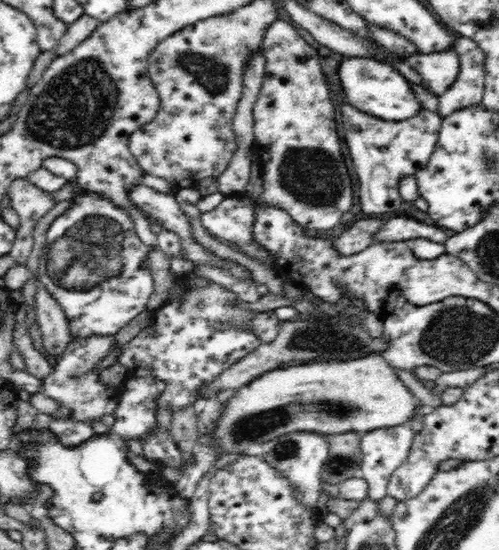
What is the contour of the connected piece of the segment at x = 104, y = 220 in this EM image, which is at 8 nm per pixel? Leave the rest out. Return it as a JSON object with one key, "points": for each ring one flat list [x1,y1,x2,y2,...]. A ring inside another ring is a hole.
{"points":[[77,190,70,207,55,218,45,235,44,252,39,256,38,278,63,308,72,337,114,336,140,312,147,310,147,302,154,291,152,271,147,266,150,248,137,235,134,221,124,207,98,192]]}

